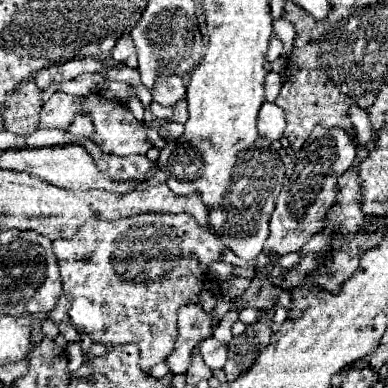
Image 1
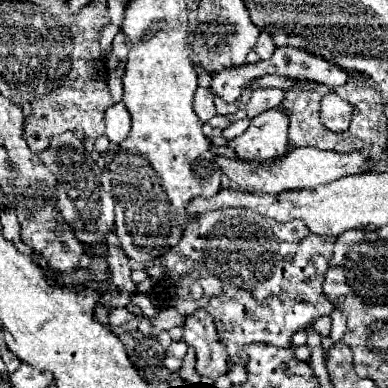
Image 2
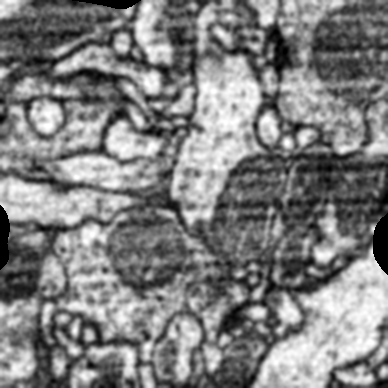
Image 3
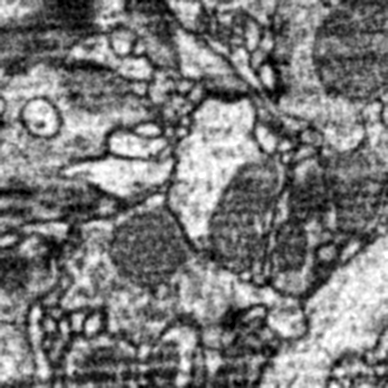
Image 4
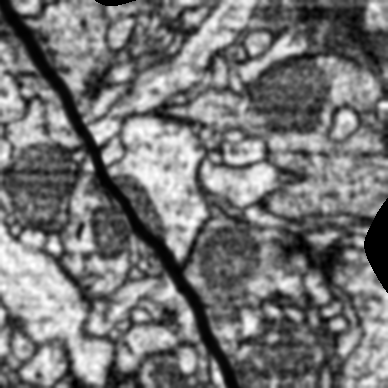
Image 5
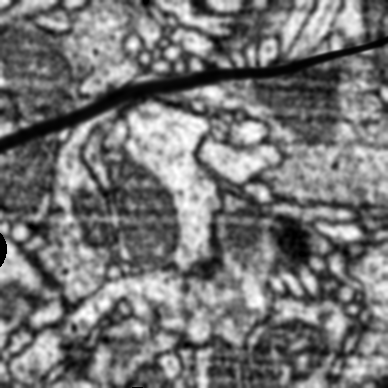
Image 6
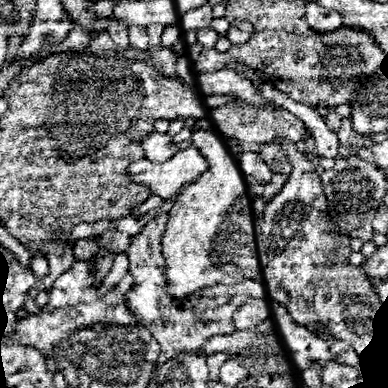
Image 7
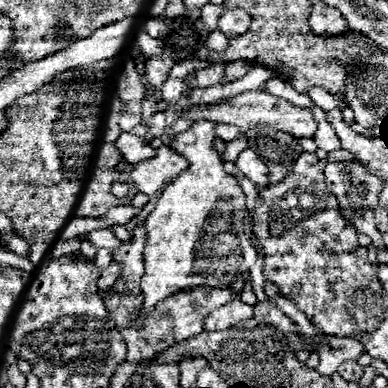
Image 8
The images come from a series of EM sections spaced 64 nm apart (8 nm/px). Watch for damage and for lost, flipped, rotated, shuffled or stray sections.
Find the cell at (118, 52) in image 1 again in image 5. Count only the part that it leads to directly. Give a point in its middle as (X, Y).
(257, 43)

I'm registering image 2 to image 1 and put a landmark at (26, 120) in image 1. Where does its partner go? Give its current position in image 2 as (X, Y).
(361, 120)

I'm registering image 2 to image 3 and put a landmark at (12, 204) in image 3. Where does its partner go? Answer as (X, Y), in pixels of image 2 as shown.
(375, 204)

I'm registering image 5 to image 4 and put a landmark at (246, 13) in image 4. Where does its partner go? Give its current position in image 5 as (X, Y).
(132, 17)

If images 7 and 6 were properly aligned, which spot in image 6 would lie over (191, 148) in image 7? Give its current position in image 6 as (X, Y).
(208, 136)

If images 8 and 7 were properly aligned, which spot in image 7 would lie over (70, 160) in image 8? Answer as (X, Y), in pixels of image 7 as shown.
(62, 150)

